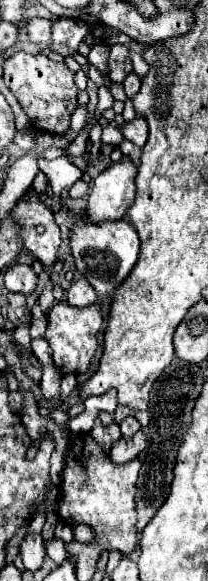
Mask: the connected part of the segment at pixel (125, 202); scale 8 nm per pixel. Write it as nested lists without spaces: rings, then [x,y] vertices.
[[[121,156],[119,162],[113,162],[103,170],[93,180],[87,216],[91,220],[121,220],[135,200],[137,172],[139,166],[129,156]]]

